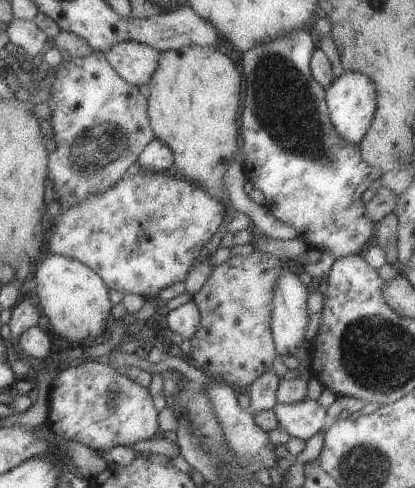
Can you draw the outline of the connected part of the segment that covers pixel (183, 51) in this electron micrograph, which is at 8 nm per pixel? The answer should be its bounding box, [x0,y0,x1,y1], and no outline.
[147,46,241,204]

